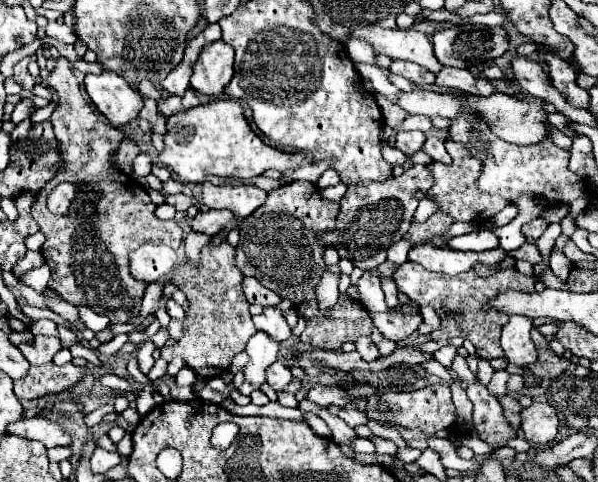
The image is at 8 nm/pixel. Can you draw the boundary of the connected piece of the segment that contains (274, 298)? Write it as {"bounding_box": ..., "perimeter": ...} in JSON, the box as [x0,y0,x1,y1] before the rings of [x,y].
{"bounding_box":[244,278,280,306],"perimeter":[[[244,278],[244,294],[246,294],[250,304],[276,306],[280,302],[280,296],[274,294],[272,290],[264,288],[256,278]]]}

